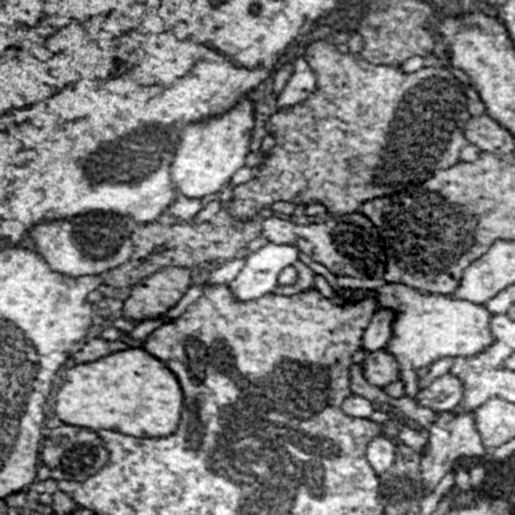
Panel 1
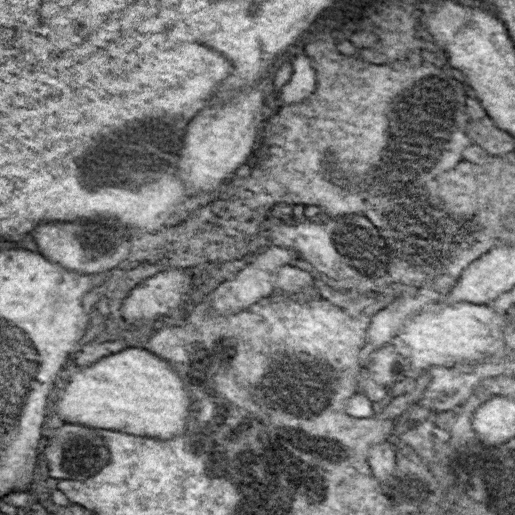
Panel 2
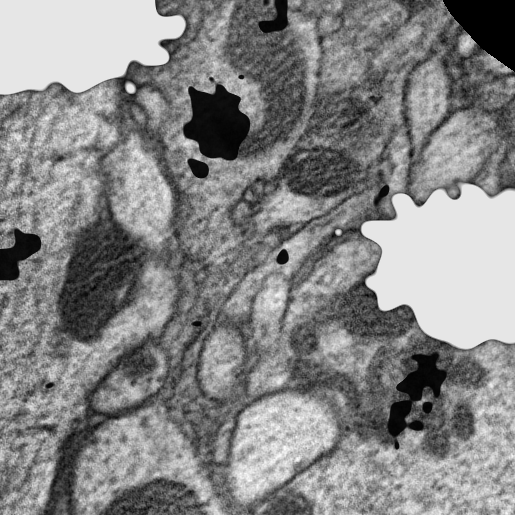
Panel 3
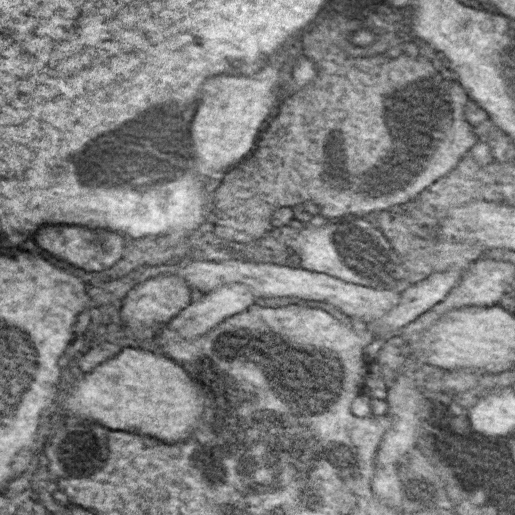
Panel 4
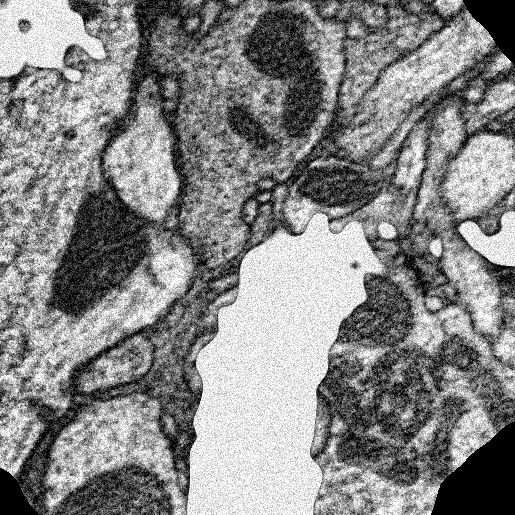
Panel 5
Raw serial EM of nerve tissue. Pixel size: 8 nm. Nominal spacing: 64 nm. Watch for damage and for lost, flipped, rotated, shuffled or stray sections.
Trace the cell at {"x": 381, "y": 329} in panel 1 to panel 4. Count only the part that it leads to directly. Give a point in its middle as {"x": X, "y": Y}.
{"x": 415, "y": 301}

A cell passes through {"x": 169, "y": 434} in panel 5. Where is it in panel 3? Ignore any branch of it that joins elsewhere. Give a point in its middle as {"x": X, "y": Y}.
{"x": 179, "y": 416}

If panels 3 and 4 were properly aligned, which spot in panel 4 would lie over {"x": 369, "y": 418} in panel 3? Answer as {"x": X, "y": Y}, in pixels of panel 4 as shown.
{"x": 212, "y": 448}

